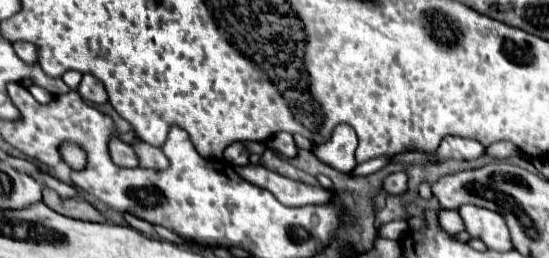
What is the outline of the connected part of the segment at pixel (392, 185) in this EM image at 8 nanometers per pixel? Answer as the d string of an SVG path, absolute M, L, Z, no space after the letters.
M394 172L394 174L390 174L390 176L384 180L382 188L384 188L388 194L392 194L392 196L404 194L404 192L408 190L408 176L406 176L406 172Z

